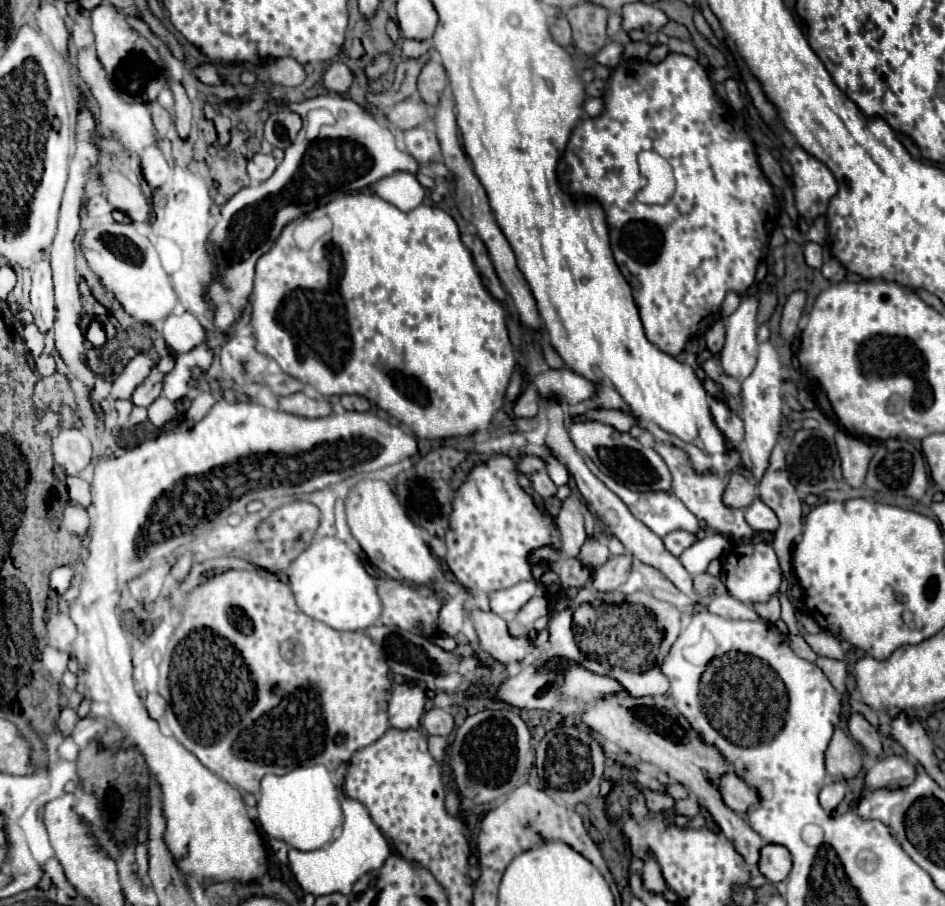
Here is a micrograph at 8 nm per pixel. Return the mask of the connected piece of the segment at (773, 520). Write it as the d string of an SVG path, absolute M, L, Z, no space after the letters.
M755 500L751 504L751 508L747 508L745 512L745 520L753 526L753 530L757 532L775 532L779 526L779 518L777 514L763 502L763 500Z

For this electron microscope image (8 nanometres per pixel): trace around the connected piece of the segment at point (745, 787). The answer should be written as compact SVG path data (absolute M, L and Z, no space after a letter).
M733 770L721 778L721 796L725 804L737 814L745 814L751 806L759 804L759 794Z

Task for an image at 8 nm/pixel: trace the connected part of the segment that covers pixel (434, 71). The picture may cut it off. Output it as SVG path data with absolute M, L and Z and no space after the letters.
M427 62L419 74L419 94L425 104L435 106L447 88L447 72L441 62Z

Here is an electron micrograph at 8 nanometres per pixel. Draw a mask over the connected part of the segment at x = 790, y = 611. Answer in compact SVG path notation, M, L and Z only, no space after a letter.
M779 596L779 600L781 600L781 618L783 618L783 622L787 624L787 628L789 628L789 632L791 634L801 634L801 626L799 626L799 622L797 622L797 616L795 616L795 604L789 600L789 596Z

